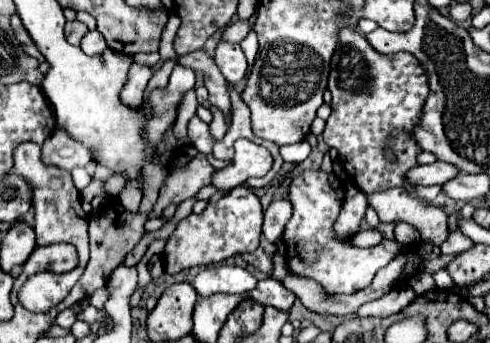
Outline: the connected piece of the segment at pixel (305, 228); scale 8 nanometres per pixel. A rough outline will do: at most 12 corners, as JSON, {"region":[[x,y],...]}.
{"region":[[289,182],[287,268],[327,296],[355,294],[407,246],[357,248],[335,232],[345,184]]}

